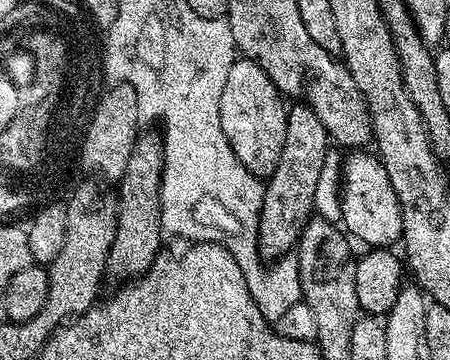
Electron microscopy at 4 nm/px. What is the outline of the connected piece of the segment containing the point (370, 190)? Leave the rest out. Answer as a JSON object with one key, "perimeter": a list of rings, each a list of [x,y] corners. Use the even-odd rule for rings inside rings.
{"perimeter":[[[351,151],[347,162],[343,165],[343,194],[339,197],[339,213],[343,216],[341,225],[356,242],[364,241],[367,247],[391,247],[402,238],[401,203],[397,199],[397,191],[393,191],[393,183],[389,183],[389,175],[385,172],[383,162],[374,152]]]}

